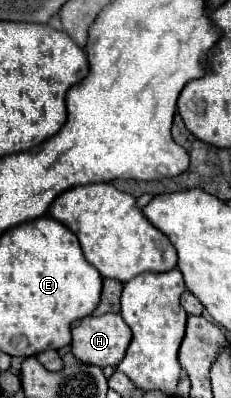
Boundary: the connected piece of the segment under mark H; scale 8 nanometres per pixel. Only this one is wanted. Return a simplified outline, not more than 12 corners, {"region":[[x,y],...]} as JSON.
{"region":[[120,314],[86,316],[72,330],[80,362],[116,366],[132,332]]}

